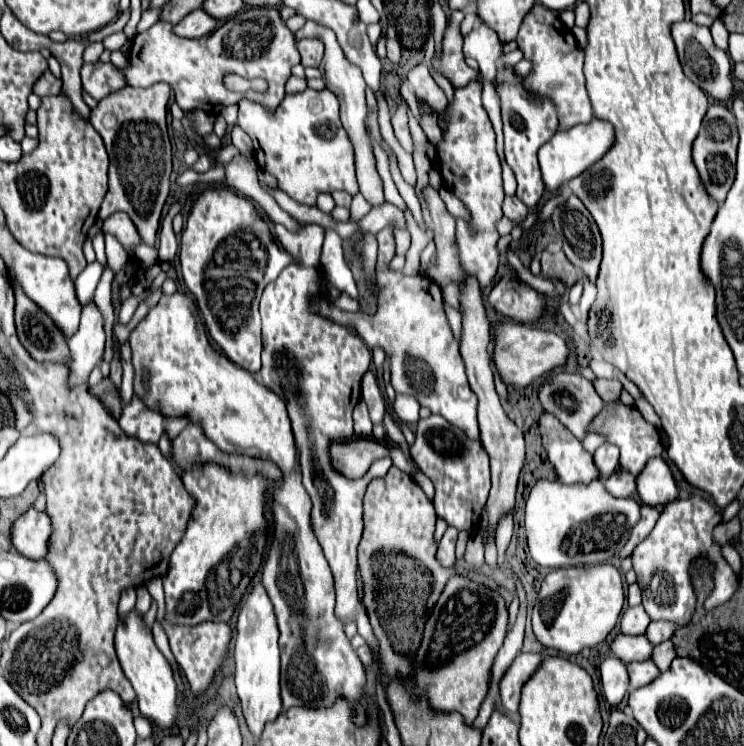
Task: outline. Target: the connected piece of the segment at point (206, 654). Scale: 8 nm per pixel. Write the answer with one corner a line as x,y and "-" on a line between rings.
160,577
154,578
147,583
147,589
151,593
151,597
159,603
159,611
157,611
157,619
163,623
165,627
165,633
169,637
169,645
171,645
171,651
175,655
175,661
179,663
179,667
185,671
187,679
189,679
189,685
191,685
191,691
197,695
201,691
205,691
209,687
209,683
213,681
213,675
217,671
217,667
221,665
221,661
225,659
225,649
227,649
227,643
231,639
231,629
227,623
215,623
215,621
203,621
199,625
193,625
193,627
181,627
181,625
169,625
165,619
163,619
163,613
165,613
165,601
163,601
163,585

